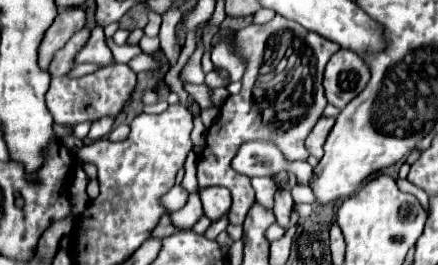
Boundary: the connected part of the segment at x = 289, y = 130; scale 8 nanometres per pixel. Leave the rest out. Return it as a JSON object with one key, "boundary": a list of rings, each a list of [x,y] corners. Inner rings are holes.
{"boundary":[[[275,16],[267,24],[261,26],[251,24],[239,30],[235,42],[241,54],[245,54],[247,58],[247,70],[241,80],[243,88],[237,96],[229,96],[223,102],[219,118],[207,130],[207,146],[197,162],[197,180],[201,188],[207,186],[229,188],[232,197],[229,223],[243,224],[249,208],[255,204],[255,190],[251,188],[247,176],[231,168],[231,160],[237,154],[237,148],[247,140],[273,138],[279,146],[283,146],[285,158],[307,160],[309,152],[305,150],[303,142],[307,134],[313,130],[315,122],[321,118],[323,108],[327,106],[321,80],[323,80],[325,64],[339,50],[339,44],[311,30],[305,30],[301,24],[281,16]],[[263,110],[273,110],[271,122],[263,122]]]}

